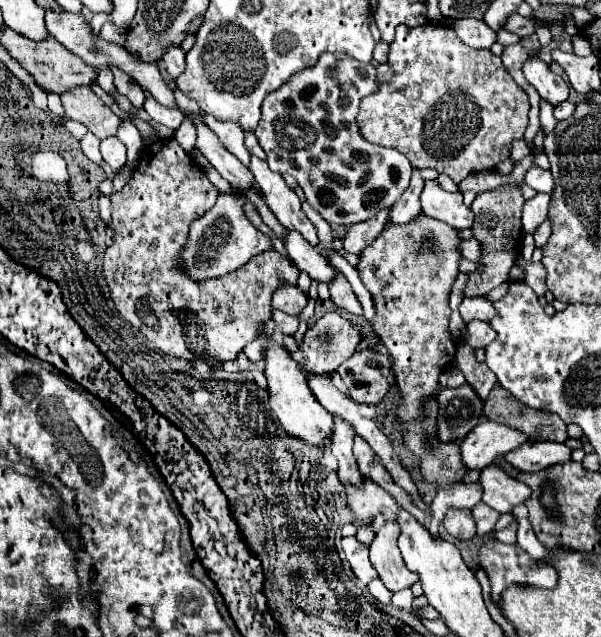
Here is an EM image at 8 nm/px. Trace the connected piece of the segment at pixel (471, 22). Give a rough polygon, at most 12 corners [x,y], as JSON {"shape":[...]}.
{"shape":[[447,19],[457,37],[475,49],[495,43],[479,19]]}

